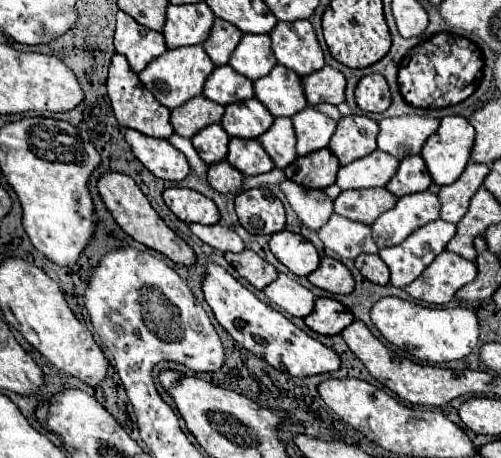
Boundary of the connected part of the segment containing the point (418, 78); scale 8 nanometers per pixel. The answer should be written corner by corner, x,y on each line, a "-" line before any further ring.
438,33
410,49
410,53
404,57
398,71
400,93
404,101
414,107
442,109
456,105
476,91
474,87
478,87
482,79
482,65
482,53
472,41
452,33

